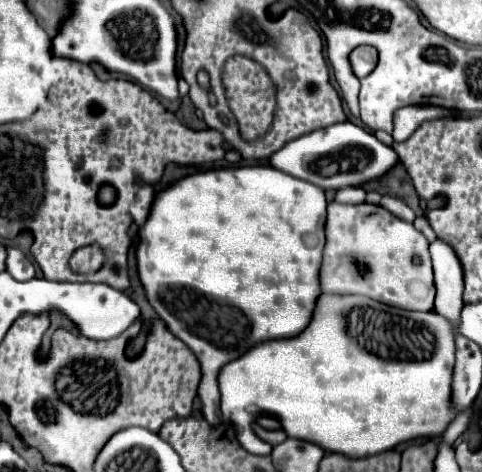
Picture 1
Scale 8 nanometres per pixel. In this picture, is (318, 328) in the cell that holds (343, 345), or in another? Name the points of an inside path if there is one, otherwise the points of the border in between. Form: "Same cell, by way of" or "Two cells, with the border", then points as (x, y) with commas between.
Same cell, by way of (332, 332)

